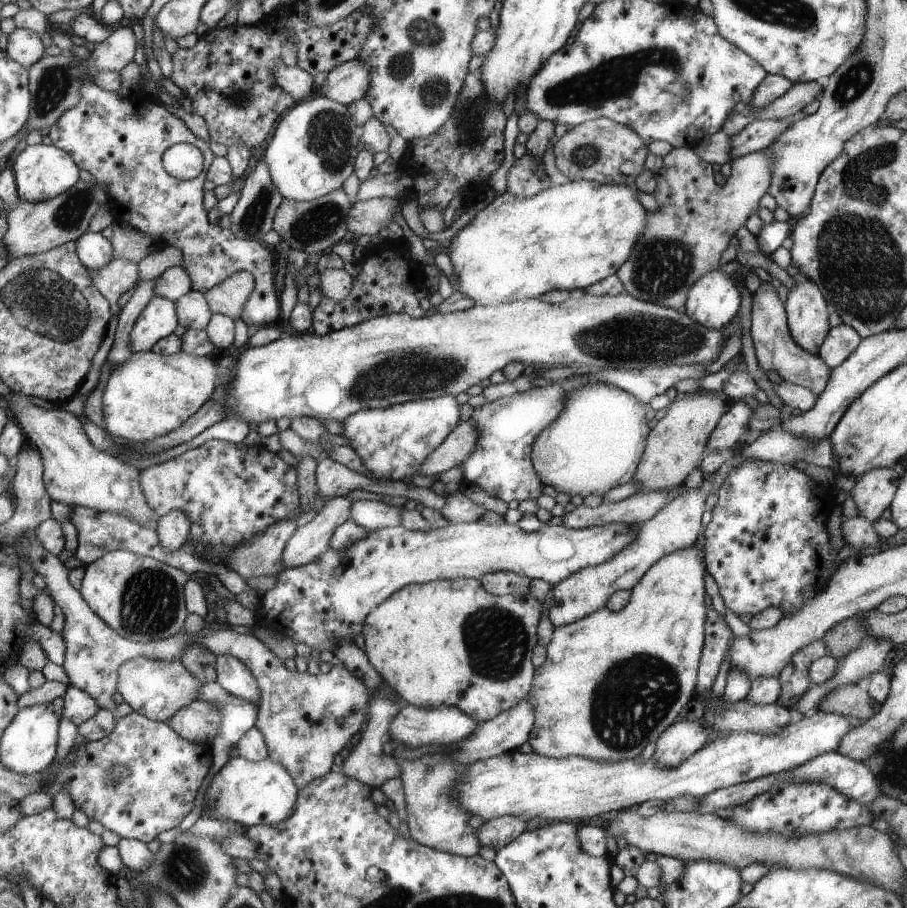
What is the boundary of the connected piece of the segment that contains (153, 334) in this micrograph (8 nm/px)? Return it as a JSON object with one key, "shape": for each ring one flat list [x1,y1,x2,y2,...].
{"shape":[[154,295,134,324,132,350,136,353,153,349,162,338,173,334,179,324,176,303]]}

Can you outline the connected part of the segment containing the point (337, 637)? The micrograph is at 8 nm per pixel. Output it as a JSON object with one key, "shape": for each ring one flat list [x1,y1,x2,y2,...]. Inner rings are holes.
{"shape":[[484,521,452,524,440,529,407,530,403,525,378,528,366,534,366,538,354,542,353,546,337,550,329,547,319,558,303,566,285,569,276,575,274,588,261,595,250,595,248,604,255,614,255,623,249,628,249,633,256,637,260,628,268,629,273,634,280,631,282,638,293,639,298,643,316,649,319,652,336,650,338,642,353,640,362,633,366,618,386,598,391,597,404,586,414,583,426,583,439,579,458,579,471,577,480,579,490,572,516,572,532,579,541,579,550,585,565,581,570,574,588,566,599,566,602,562,610,561,620,550,625,549,638,537,639,524,612,522,604,526,592,528,572,528,549,526,544,524,538,532,524,532,517,524,488,524]]}

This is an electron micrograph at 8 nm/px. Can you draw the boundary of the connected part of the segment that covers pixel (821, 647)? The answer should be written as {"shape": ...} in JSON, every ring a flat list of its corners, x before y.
{"shape":[[820,638,818,641,810,642,809,646,804,646,798,653,790,658,790,663,782,670,778,676,782,690,778,696,777,704,788,707,794,705,802,694,809,690,812,685,810,680,807,679,807,673,810,666,813,665,818,658,830,655,829,647,826,642]]}

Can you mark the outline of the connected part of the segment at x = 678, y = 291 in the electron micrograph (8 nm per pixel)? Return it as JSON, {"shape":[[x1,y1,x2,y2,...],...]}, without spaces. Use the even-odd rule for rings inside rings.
{"shape":[[801,111,793,116,788,116,788,118,784,118,783,120,753,120,747,126,744,126,744,129,740,134,730,137,730,140,732,140,732,156,734,156,734,160,730,164,732,166,732,174,730,174,730,177,728,177,728,181,724,186,718,186,718,184,716,184,713,166,708,162,705,162,704,159,701,159,692,147,674,147,666,156,664,156,663,166,660,168,660,171,655,174,656,182,658,184,656,184,656,190,654,190,653,194,654,197,656,197,656,201,659,202,659,210,658,212,649,212,649,218,647,220,649,224,646,225,646,232,638,240,637,246,633,250,633,256,630,257,629,261,617,272,618,278,620,278,620,281,624,284,625,292,630,294,633,298,638,298,645,302,657,303,659,306,666,306,667,308,678,309,682,304,686,305,689,291,693,289,694,282,697,282,698,278,701,278,704,274,710,273,710,270,720,268,720,254,726,250,726,246,728,246,732,234,734,234,736,230,745,227,745,223,749,221,750,214,759,210,758,202,760,202,760,198,769,192,770,185,773,182,774,160,776,160,776,158,772,156,772,150,770,150,769,146,774,144,774,140,778,140,780,136,782,136,782,132,786,132,786,128,790,130,792,124,796,124,796,122,802,120,802,118,804,118,804,112]]}

